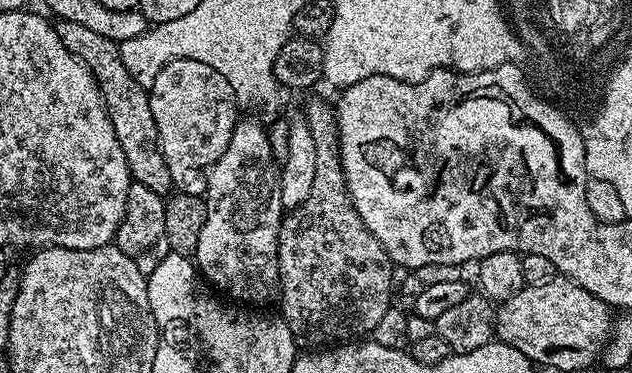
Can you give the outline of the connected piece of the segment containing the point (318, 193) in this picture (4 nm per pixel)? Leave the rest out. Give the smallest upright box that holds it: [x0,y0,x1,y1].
[277,98,395,348]

